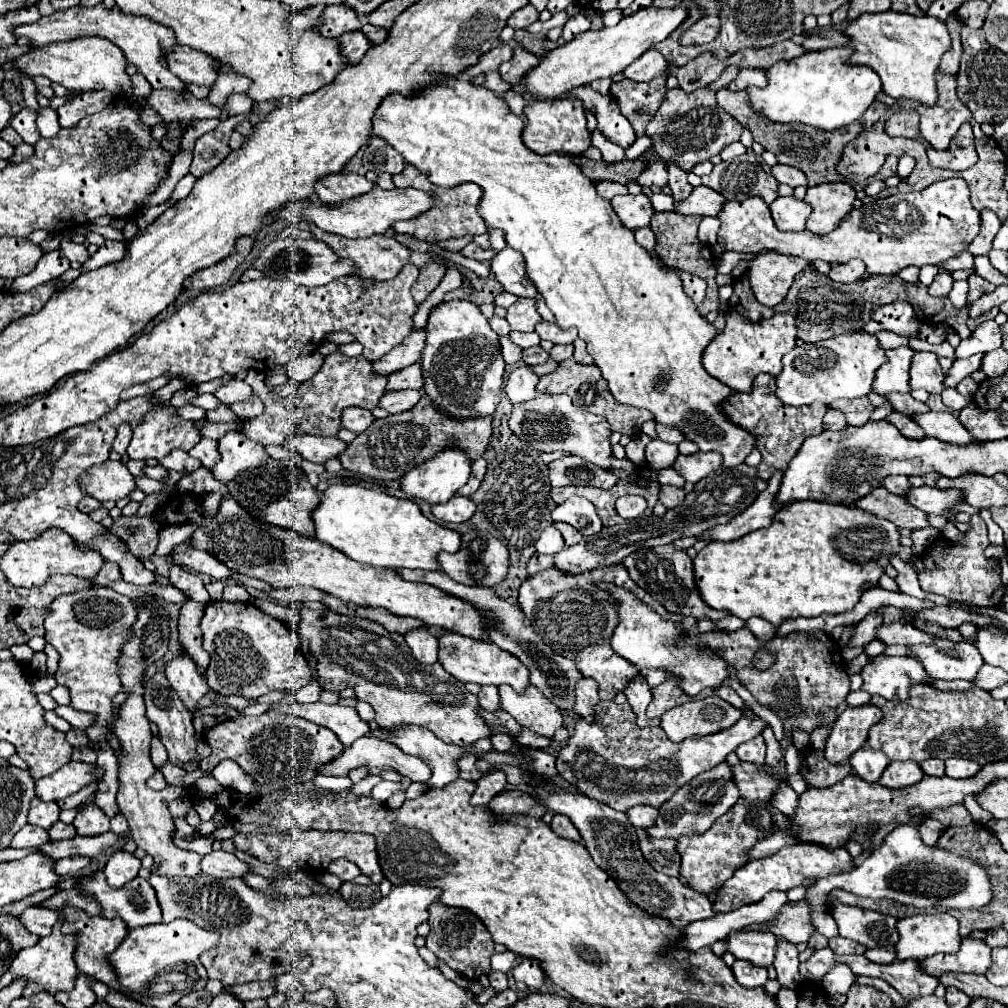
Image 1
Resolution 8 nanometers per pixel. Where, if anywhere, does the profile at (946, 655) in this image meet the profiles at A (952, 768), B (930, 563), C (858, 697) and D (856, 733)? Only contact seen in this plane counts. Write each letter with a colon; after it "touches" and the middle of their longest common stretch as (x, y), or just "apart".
A: apart
B: apart
C: apart
D: apart

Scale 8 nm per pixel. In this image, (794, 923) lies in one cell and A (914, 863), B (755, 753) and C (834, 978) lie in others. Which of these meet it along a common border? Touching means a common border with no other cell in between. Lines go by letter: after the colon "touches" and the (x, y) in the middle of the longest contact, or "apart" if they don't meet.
A: touches (810, 914)
B: apart
C: apart

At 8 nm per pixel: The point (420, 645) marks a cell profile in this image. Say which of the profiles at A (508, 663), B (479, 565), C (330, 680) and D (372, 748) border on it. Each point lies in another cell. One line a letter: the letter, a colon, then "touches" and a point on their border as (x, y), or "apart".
A: touches (437, 647)
B: apart
C: touches (414, 656)
D: apart

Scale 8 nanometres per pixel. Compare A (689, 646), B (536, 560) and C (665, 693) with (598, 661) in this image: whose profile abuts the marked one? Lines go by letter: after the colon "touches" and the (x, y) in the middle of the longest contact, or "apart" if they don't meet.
A: touches (617, 616)
B: touches (541, 571)
C: apart

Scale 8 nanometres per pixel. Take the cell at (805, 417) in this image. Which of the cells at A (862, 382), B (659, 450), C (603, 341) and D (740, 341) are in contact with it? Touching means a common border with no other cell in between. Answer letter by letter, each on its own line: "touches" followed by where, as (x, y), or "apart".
A: touches (793, 405)
B: apart
C: touches (734, 423)
D: touches (752, 382)

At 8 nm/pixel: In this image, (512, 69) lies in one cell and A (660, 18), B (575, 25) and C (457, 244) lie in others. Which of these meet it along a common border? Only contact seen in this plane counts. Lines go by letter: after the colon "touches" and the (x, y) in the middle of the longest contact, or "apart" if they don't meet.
A: touches (526, 73)
B: apart
C: apart

